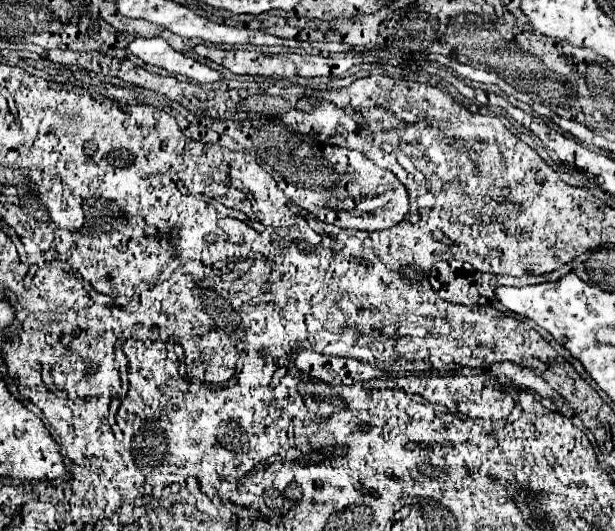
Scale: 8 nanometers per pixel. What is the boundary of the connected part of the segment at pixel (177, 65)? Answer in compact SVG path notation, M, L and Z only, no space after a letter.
M135 38L129 44L129 50L145 64L165 68L173 74L183 74L197 84L209 84L223 78L221 72L197 62L193 56L173 50L163 38Z

